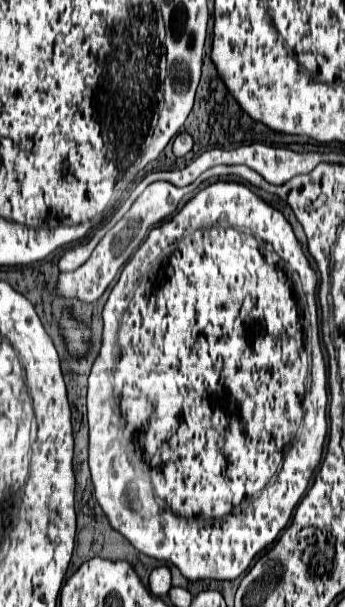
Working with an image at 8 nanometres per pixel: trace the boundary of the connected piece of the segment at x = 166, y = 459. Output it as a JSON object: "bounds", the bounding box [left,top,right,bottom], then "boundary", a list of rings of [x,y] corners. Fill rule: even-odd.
{"bounds":[86,182,329,580],"boundary":[[[213,182],[209,186],[205,186],[203,190],[199,190],[173,218],[161,222],[159,226],[155,226],[147,240],[139,246],[139,250],[135,252],[135,256],[131,258],[131,262],[123,268],[119,282],[115,284],[115,288],[111,290],[109,302],[103,308],[103,318],[105,318],[105,332],[103,332],[103,344],[99,350],[99,356],[93,362],[93,368],[88,377],[86,406],[87,406],[87,422],[89,426],[89,448],[88,448],[88,464],[91,468],[91,480],[95,486],[95,498],[101,506],[101,510],[105,512],[109,524],[113,530],[117,530],[123,538],[127,538],[131,542],[131,546],[151,558],[157,560],[165,560],[175,564],[181,574],[187,580],[235,580],[241,574],[247,572],[249,564],[253,562],[255,554],[259,554],[261,550],[265,550],[269,544],[273,544],[279,534],[287,528],[287,524],[291,522],[291,516],[297,508],[297,504],[301,502],[301,498],[307,494],[309,490],[309,482],[315,474],[315,470],[321,464],[323,458],[323,448],[327,442],[327,404],[329,404],[329,392],[327,392],[327,364],[324,356],[324,351],[320,338],[319,316],[317,316],[317,284],[319,284],[319,276],[317,272],[311,268],[311,262],[307,260],[301,242],[295,238],[291,224],[285,220],[285,216],[275,210],[273,206],[269,206],[263,198],[259,198],[249,186],[241,184],[241,182]]]}

